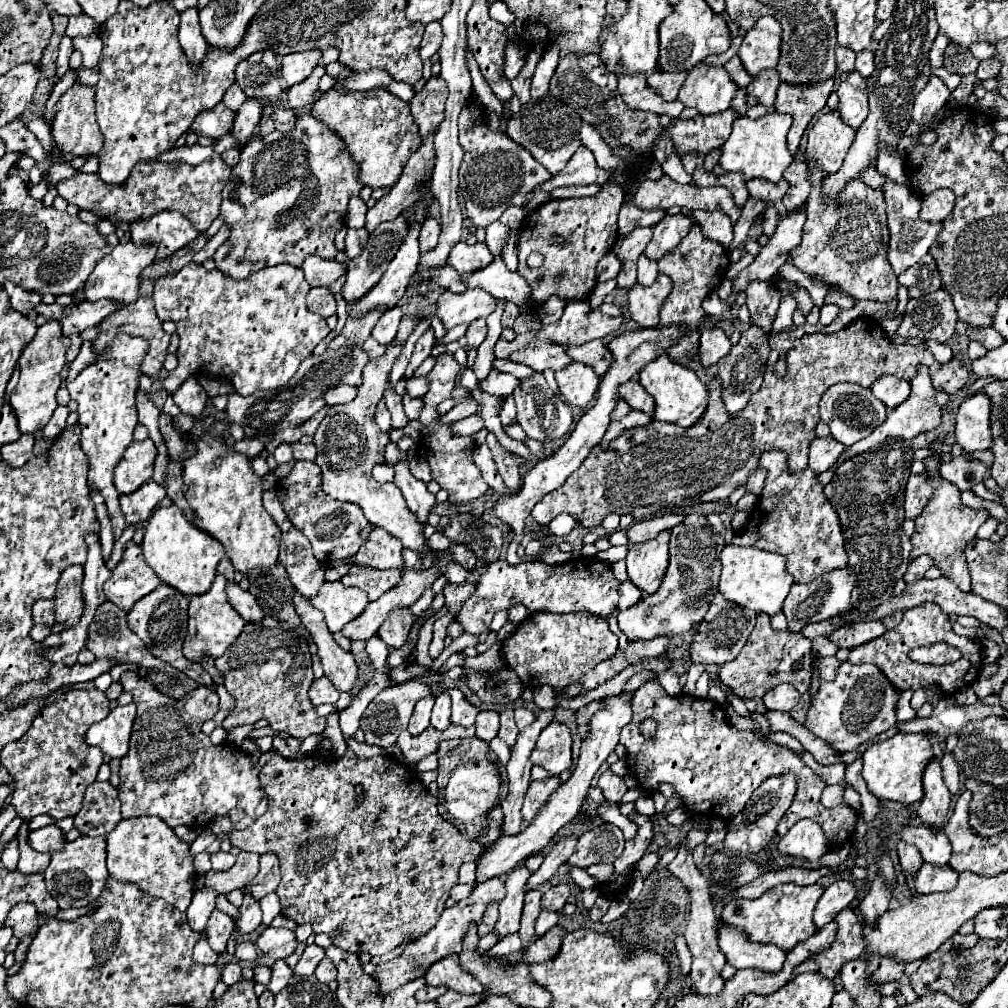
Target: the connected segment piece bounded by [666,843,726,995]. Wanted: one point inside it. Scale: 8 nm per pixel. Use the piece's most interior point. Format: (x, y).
(701, 933)

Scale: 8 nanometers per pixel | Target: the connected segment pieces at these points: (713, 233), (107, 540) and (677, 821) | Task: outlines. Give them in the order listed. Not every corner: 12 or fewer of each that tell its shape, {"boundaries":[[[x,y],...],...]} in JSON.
{"boundaries":[[[694,211],[706,239],[730,247],[732,221],[724,211]],[[92,491],[100,521],[102,555],[108,559],[114,547],[114,533],[102,497]],[[684,806],[665,815],[673,826],[682,825],[689,815]]]}

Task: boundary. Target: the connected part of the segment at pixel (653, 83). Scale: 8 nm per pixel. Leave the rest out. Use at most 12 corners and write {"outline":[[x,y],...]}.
{"outline":[[654,71],[648,85],[664,101],[676,101],[678,89],[686,81],[680,73]]}

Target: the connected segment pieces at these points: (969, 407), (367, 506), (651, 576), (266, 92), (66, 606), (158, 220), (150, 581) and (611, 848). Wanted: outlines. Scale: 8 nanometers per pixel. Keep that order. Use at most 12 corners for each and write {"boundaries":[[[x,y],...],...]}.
{"boundaries":[[[972,395],[956,413],[956,443],[966,453],[992,443],[990,399]],[[404,343],[362,371],[356,399],[328,405],[314,435],[322,487],[424,557],[422,523],[378,483],[390,441],[374,411]],[[670,531],[626,555],[630,581],[656,593],[668,567]],[[256,51],[236,67],[248,97],[282,93],[274,51]],[[82,567],[56,585],[56,623],[72,629],[82,615]],[[178,211],[130,225],[136,245],[156,245],[156,263],[196,233]],[[134,541],[104,583],[106,599],[130,607],[160,585]],[[612,823],[582,833],[570,865],[614,863],[624,835]]]}

